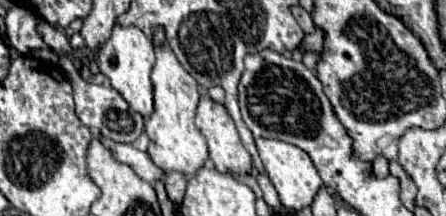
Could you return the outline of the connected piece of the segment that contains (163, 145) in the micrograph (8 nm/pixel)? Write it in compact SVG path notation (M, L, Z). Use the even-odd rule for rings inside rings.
M156 29L154 33L154 49L156 49L156 63L152 69L152 83L154 83L154 113L146 119L146 135L150 137L148 155L162 171L178 171L184 177L192 179L208 159L206 139L196 129L194 117L196 107L200 101L198 85L192 75L178 63L174 53L168 49L164 41L164 31Z

